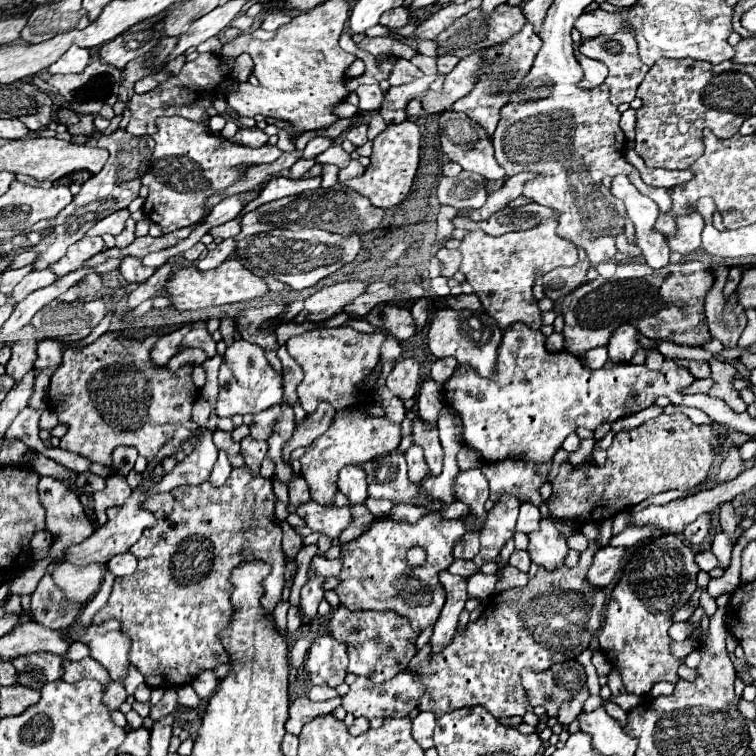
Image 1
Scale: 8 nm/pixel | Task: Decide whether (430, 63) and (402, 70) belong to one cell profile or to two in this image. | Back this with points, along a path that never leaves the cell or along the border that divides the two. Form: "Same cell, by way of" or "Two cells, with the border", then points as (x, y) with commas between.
Two cells, with the border (411, 60), (411, 62), (418, 69), (420, 69), (422, 73), (424, 73), (424, 76)

